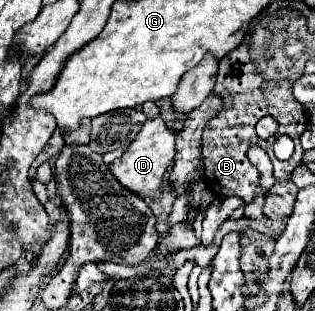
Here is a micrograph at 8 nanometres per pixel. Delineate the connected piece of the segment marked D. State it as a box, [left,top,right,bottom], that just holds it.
[111,118,177,200]

